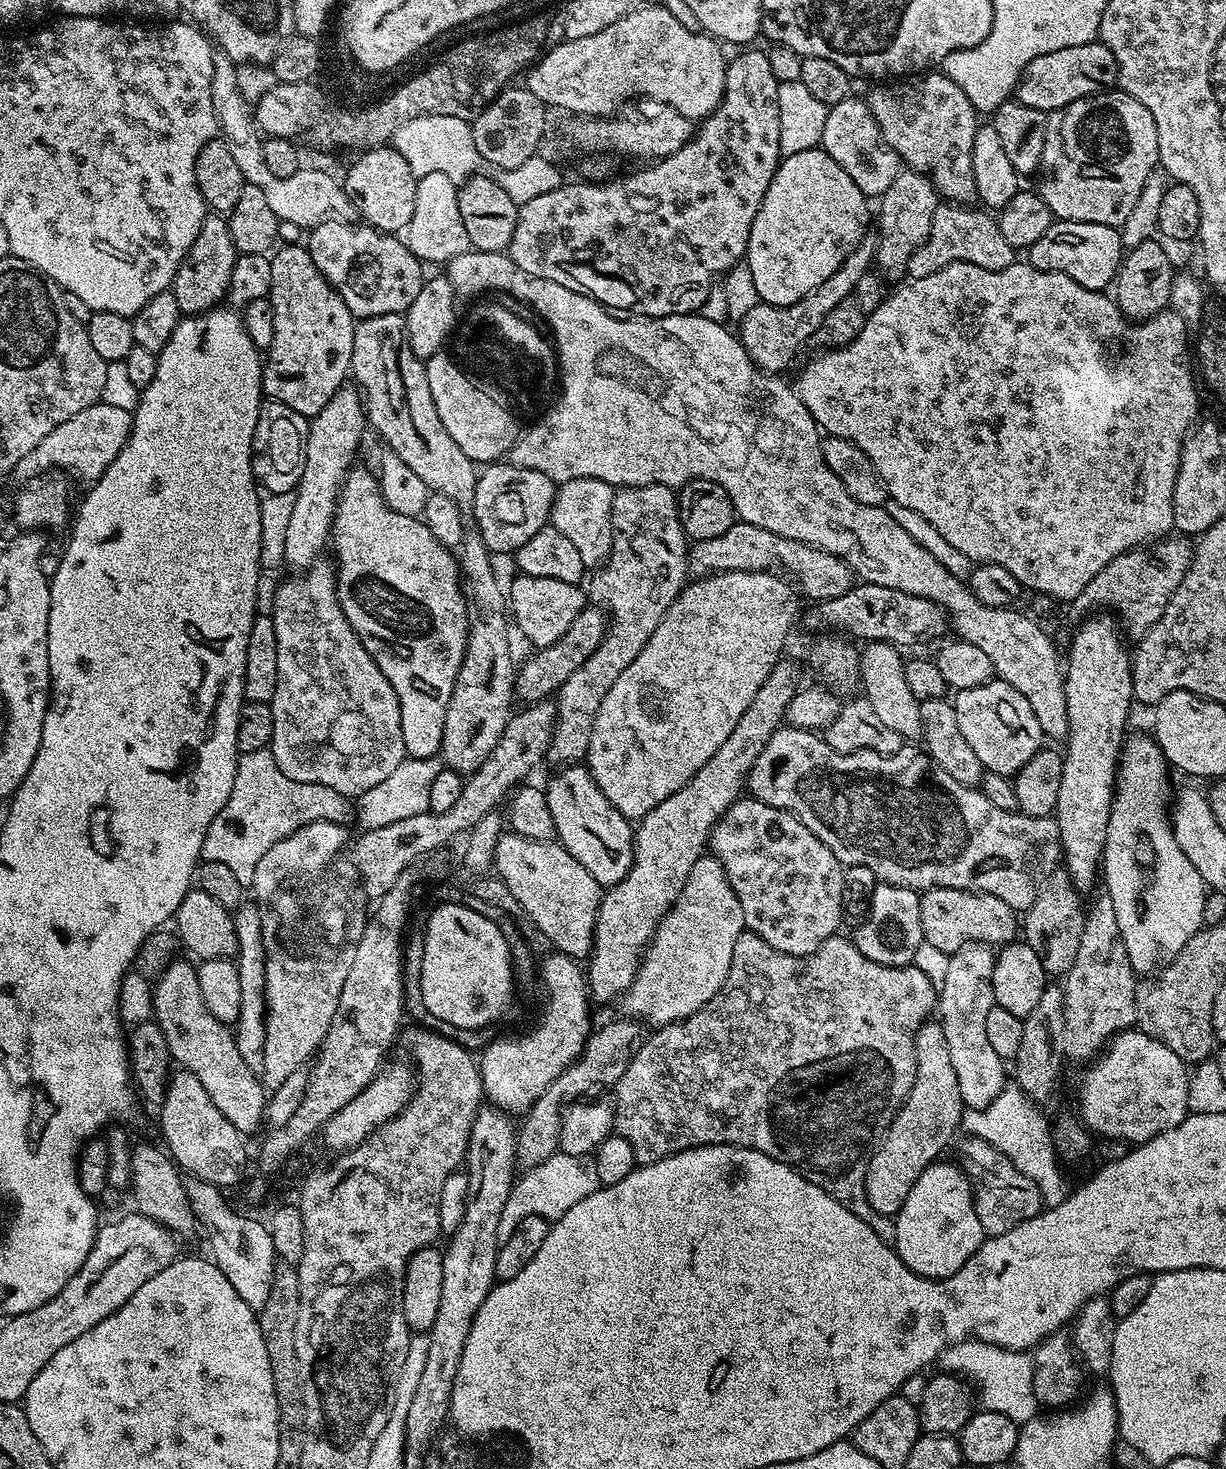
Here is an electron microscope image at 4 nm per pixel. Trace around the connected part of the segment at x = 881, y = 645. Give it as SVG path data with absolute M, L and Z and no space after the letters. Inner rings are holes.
M873 640L865 643L859 649L860 678L859 687L864 687L863 699L874 706L878 719L894 734L900 736L901 741L916 742L922 737L922 718L920 717L920 701L910 694L910 685L906 683L904 670L905 657L901 649L895 644L887 644L882 640Z

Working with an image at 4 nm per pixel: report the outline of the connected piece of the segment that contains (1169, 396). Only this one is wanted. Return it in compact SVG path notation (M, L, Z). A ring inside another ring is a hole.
M954 262L934 274L926 274L926 278L909 279L907 283L902 285L897 292L895 289L888 299L882 302L882 306L878 306L878 310L867 313L862 330L858 334L858 338L854 338L854 342L841 348L821 351L817 360L810 361L800 376L800 384L798 383L800 400L806 406L806 410L810 410L810 414L816 419L817 428L823 430L827 435L846 438L857 444L862 450L862 454L866 454L866 458L870 458L874 470L880 475L880 481L886 486L891 499L898 501L902 506L910 506L910 510L918 510L918 514L922 514L922 518L926 518L926 522L930 522L930 526L934 526L934 530L938 530L938 534L942 534L942 538L946 538L946 542L950 542L950 546L954 546L954 550L962 550L962 554L966 554L968 561L976 564L1002 566L1006 570L1010 570L1010 574L1014 574L1016 581L1027 591L1029 588L1029 593L1050 596L1056 602L1060 602L1060 600L1071 602L1074 598L1078 598L1078 594L1082 594L1082 590L1086 590L1086 582L1090 582L1090 578L1094 578L1094 574L1098 574L1098 570L1102 570L1102 566L1106 566L1106 562L1118 558L1118 554L1128 552L1132 548L1151 545L1153 542L1167 537L1173 531L1172 499L1180 469L1180 451L1184 448L1184 440L1188 433L1197 423L1196 411L1200 408L1200 398L1196 394L1196 380L1192 377L1192 364L1188 361L1189 325L1180 317L1179 312L1165 310L1152 316L1149 320L1133 322L1121 314L1120 307L1111 295L1086 290L1086 286L1078 286L1078 282L1074 282L1074 278L1070 278L1066 274L1043 272L1027 262L1011 264L1006 266L1006 270L982 270L982 266Z

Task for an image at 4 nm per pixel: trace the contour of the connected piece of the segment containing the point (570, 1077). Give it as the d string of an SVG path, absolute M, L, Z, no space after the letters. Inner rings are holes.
M619 1018L612 1020L595 1029L589 1035L582 1054L523 1113L521 1124L516 1128L516 1167L527 1170L534 1166L542 1166L546 1158L550 1158L555 1152L560 1151L560 1139L562 1138L562 1118L564 1111L572 1104L579 1104L585 1098L600 1098L604 1091L611 1089L622 1078L626 1066L632 1060L632 1054L638 1047L641 1039L641 1029L637 1021L631 1018ZM640 1036L640 1037L639 1037ZM637 1039L637 1040L636 1040ZM589 1095L589 1096L588 1096Z

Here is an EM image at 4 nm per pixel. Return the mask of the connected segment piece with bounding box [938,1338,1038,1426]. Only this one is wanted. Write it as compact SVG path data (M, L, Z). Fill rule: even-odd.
M969 1338L949 1344L940 1354L939 1367L964 1377L974 1385L978 1393L978 1404L983 1411L1006 1414L1015 1424L1022 1425L1037 1415L1038 1405L1032 1392L1032 1357L1027 1351L1015 1352L987 1344L984 1340Z

